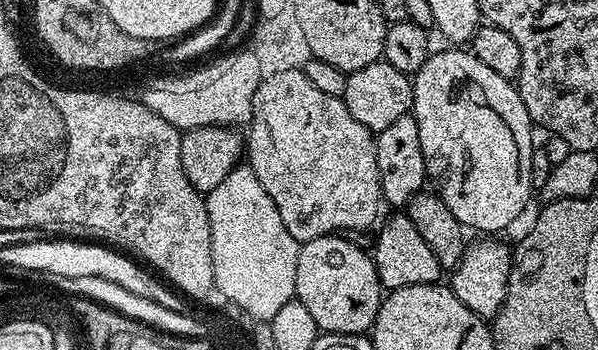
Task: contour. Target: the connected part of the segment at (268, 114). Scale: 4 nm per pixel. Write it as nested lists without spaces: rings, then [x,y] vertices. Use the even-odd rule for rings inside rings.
[[[301,68],[271,73],[259,83],[252,103],[248,132],[250,132],[250,137],[248,133],[244,141],[244,153],[248,158],[248,168],[256,175],[256,179],[260,179],[264,191],[268,191],[268,195],[272,195],[272,203],[276,203],[276,211],[280,211],[280,219],[284,219],[284,227],[288,227],[288,235],[292,235],[292,239],[301,243],[317,237],[329,237],[339,231],[350,231],[346,229],[366,229],[374,220],[376,220],[375,222],[379,220],[378,208],[383,208],[384,202],[380,187],[380,171],[376,163],[375,134],[371,133],[368,127],[364,127],[364,123],[352,119],[352,111],[348,111],[348,107],[341,97],[333,97],[320,91]]]

